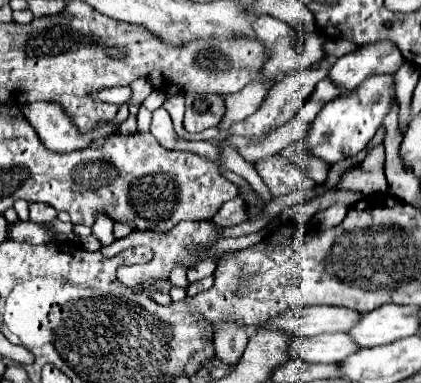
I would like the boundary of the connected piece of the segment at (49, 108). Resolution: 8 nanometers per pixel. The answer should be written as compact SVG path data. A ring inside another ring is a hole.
M37 101L37 103L27 103L21 107L21 113L29 119L29 123L35 127L39 139L43 141L43 145L51 151L57 151L57 153L63 153L63 151L75 151L75 149L83 149L87 147L91 141L99 139L99 137L105 137L105 135L111 135L119 129L119 125L129 117L129 103L123 105L123 109L119 109L119 113L115 115L113 123L97 123L97 127L93 127L93 131L81 131L71 119L69 115L65 115L65 109L59 105L59 103L53 103L53 101Z

